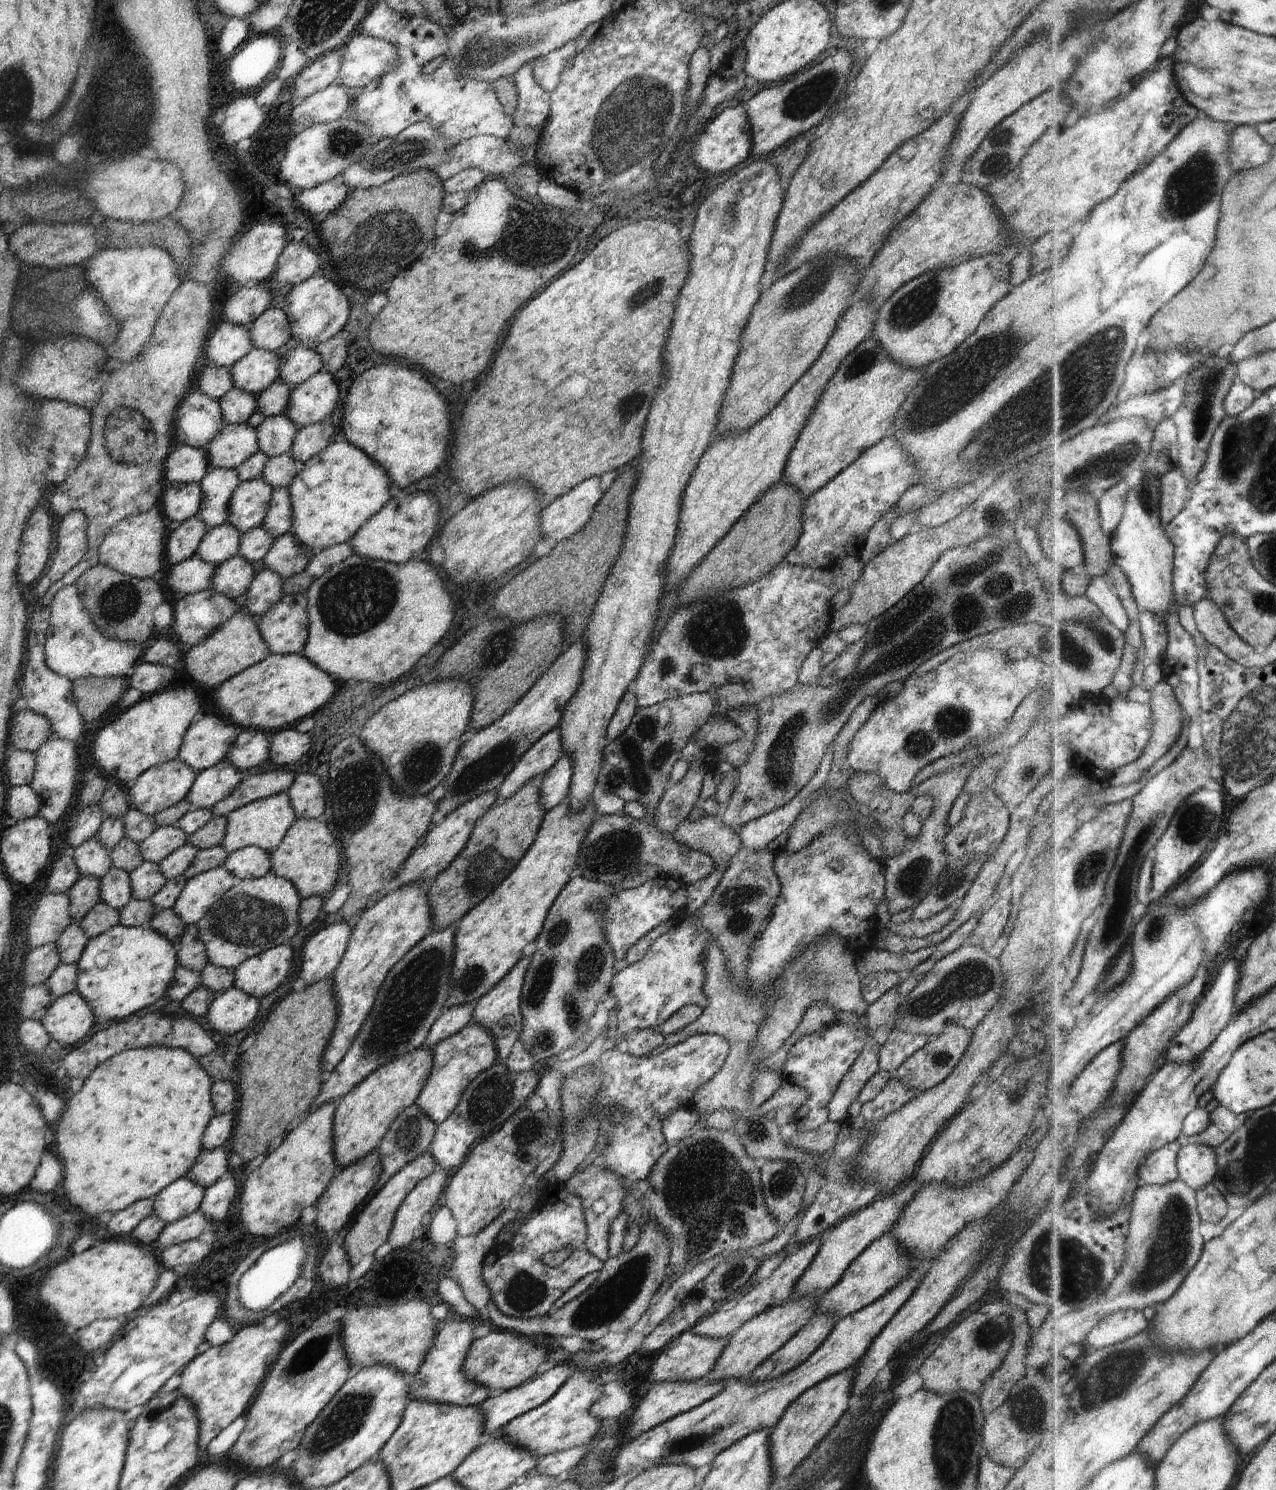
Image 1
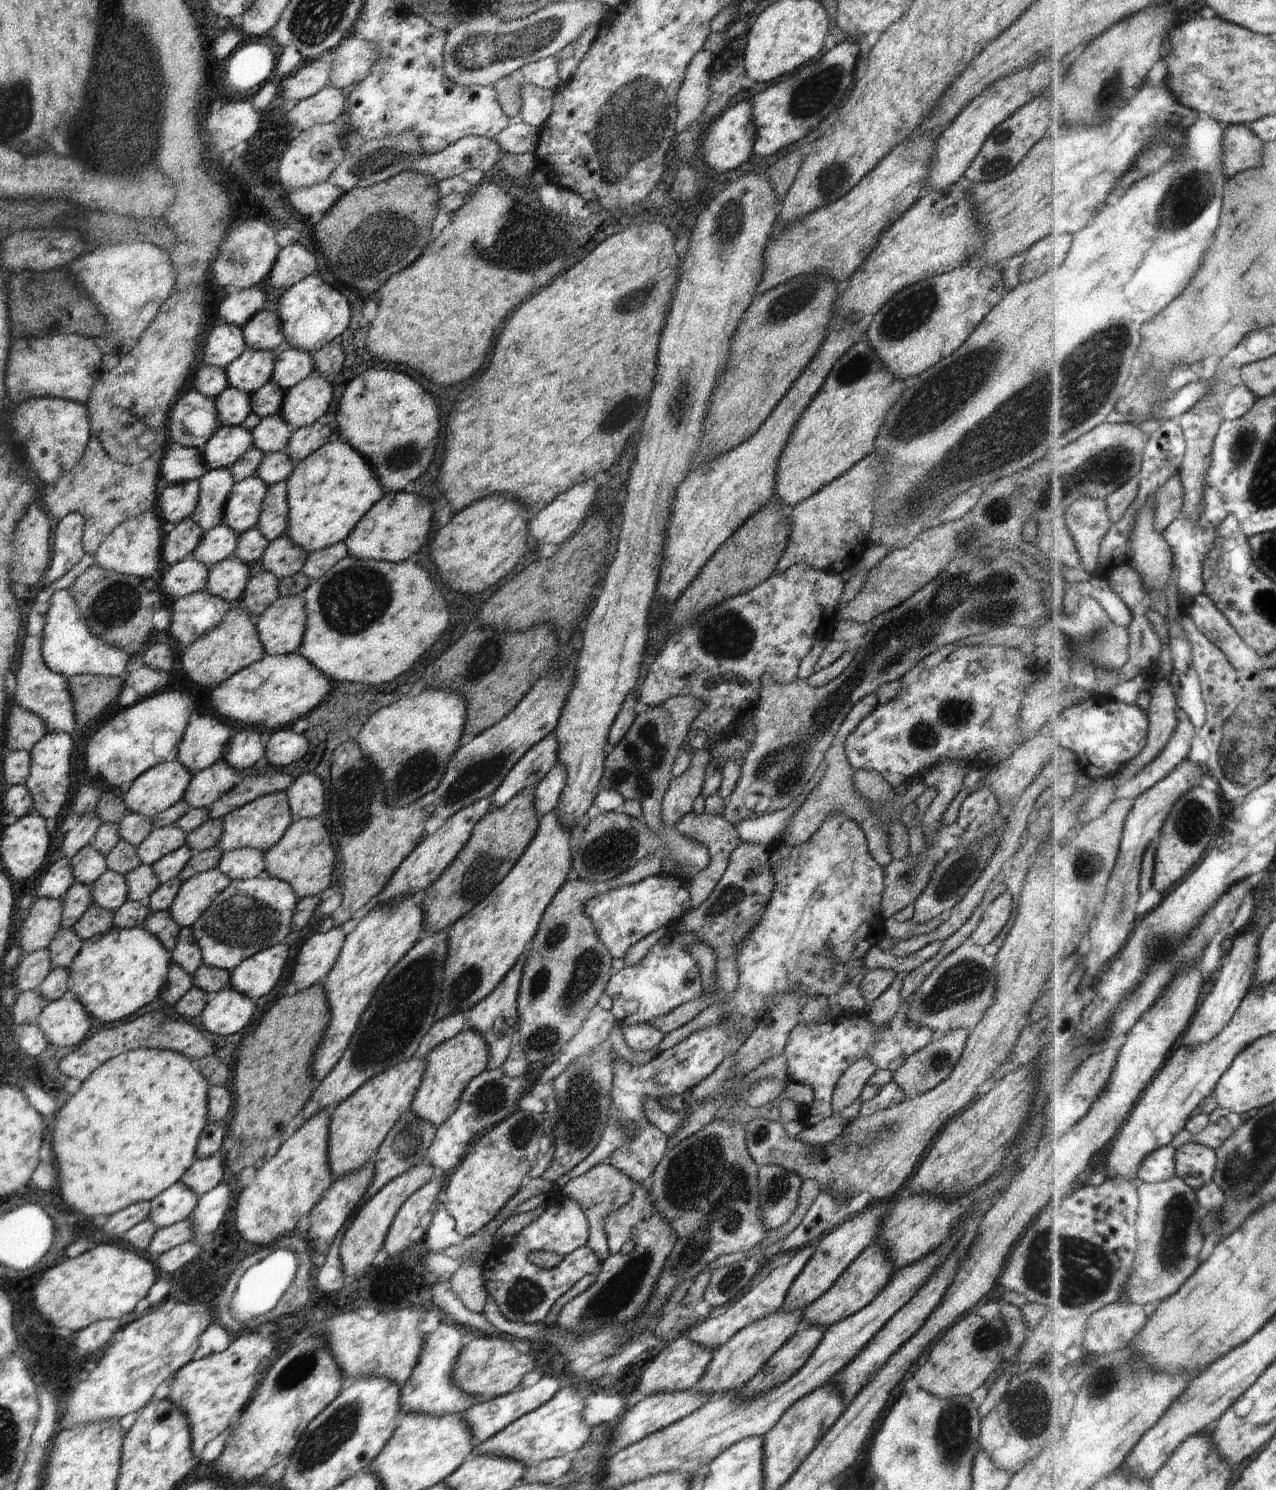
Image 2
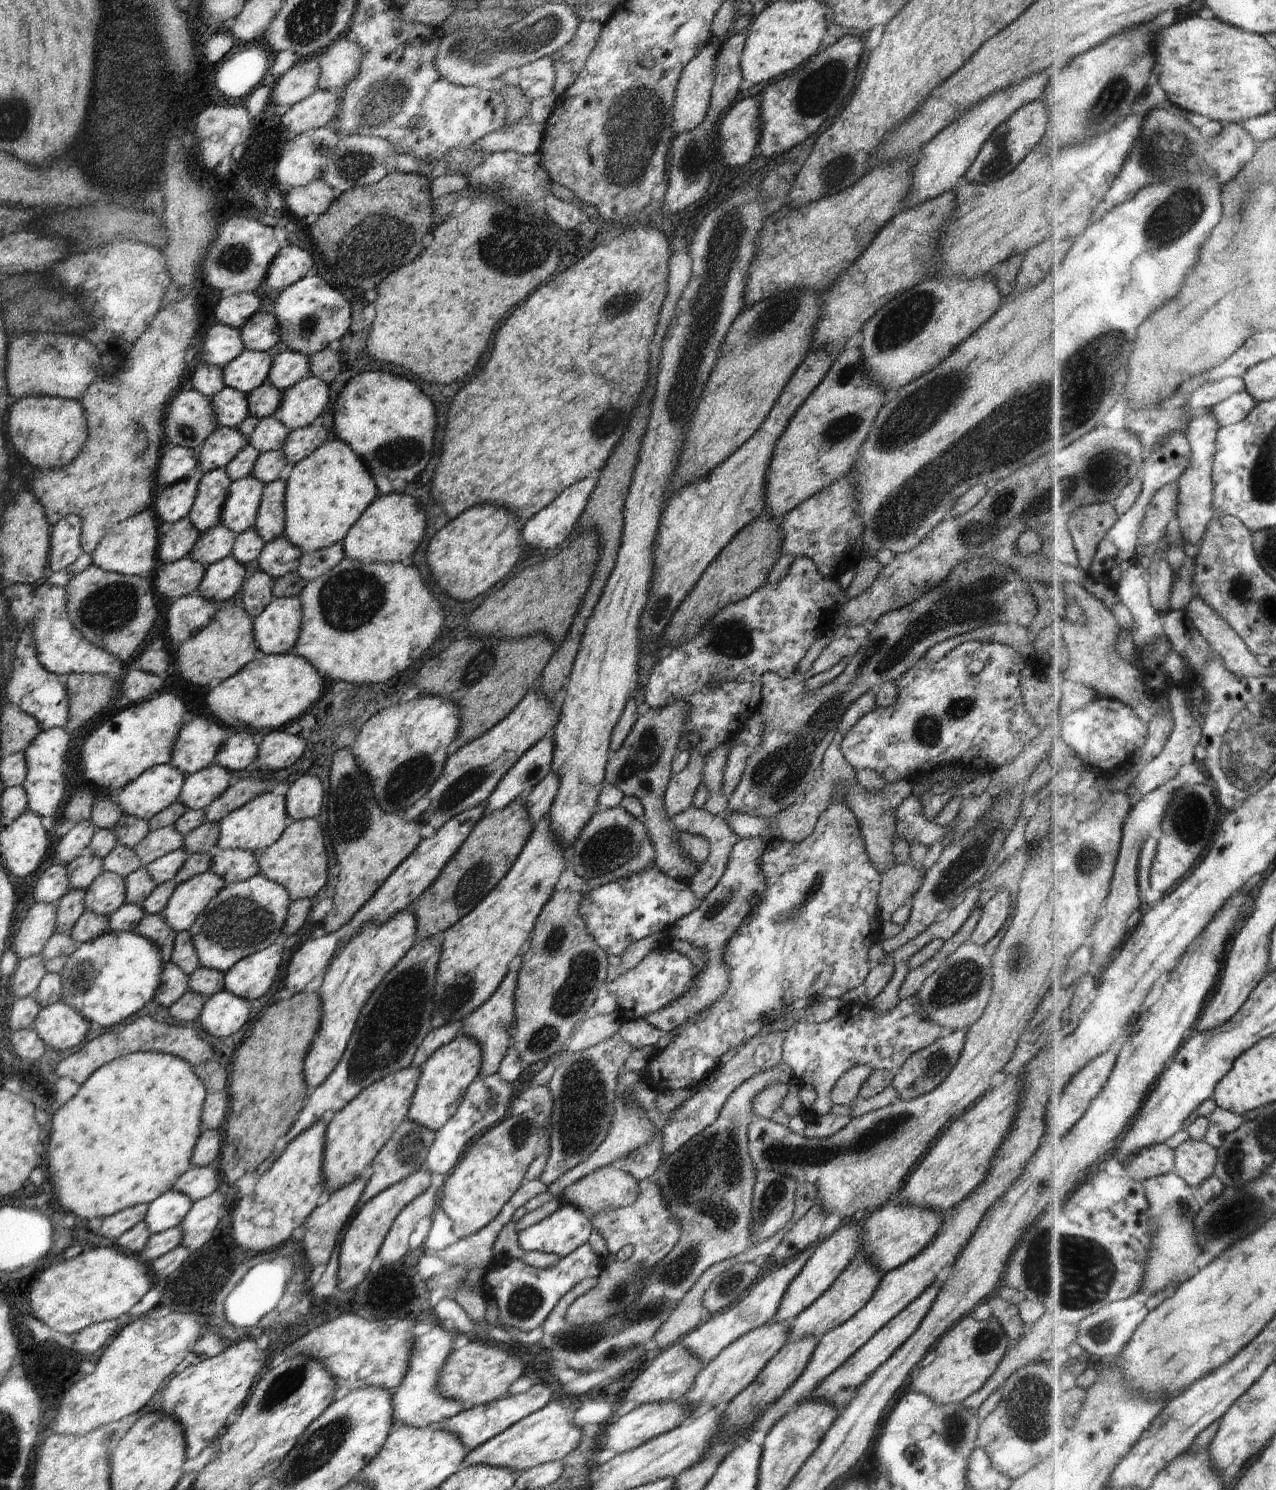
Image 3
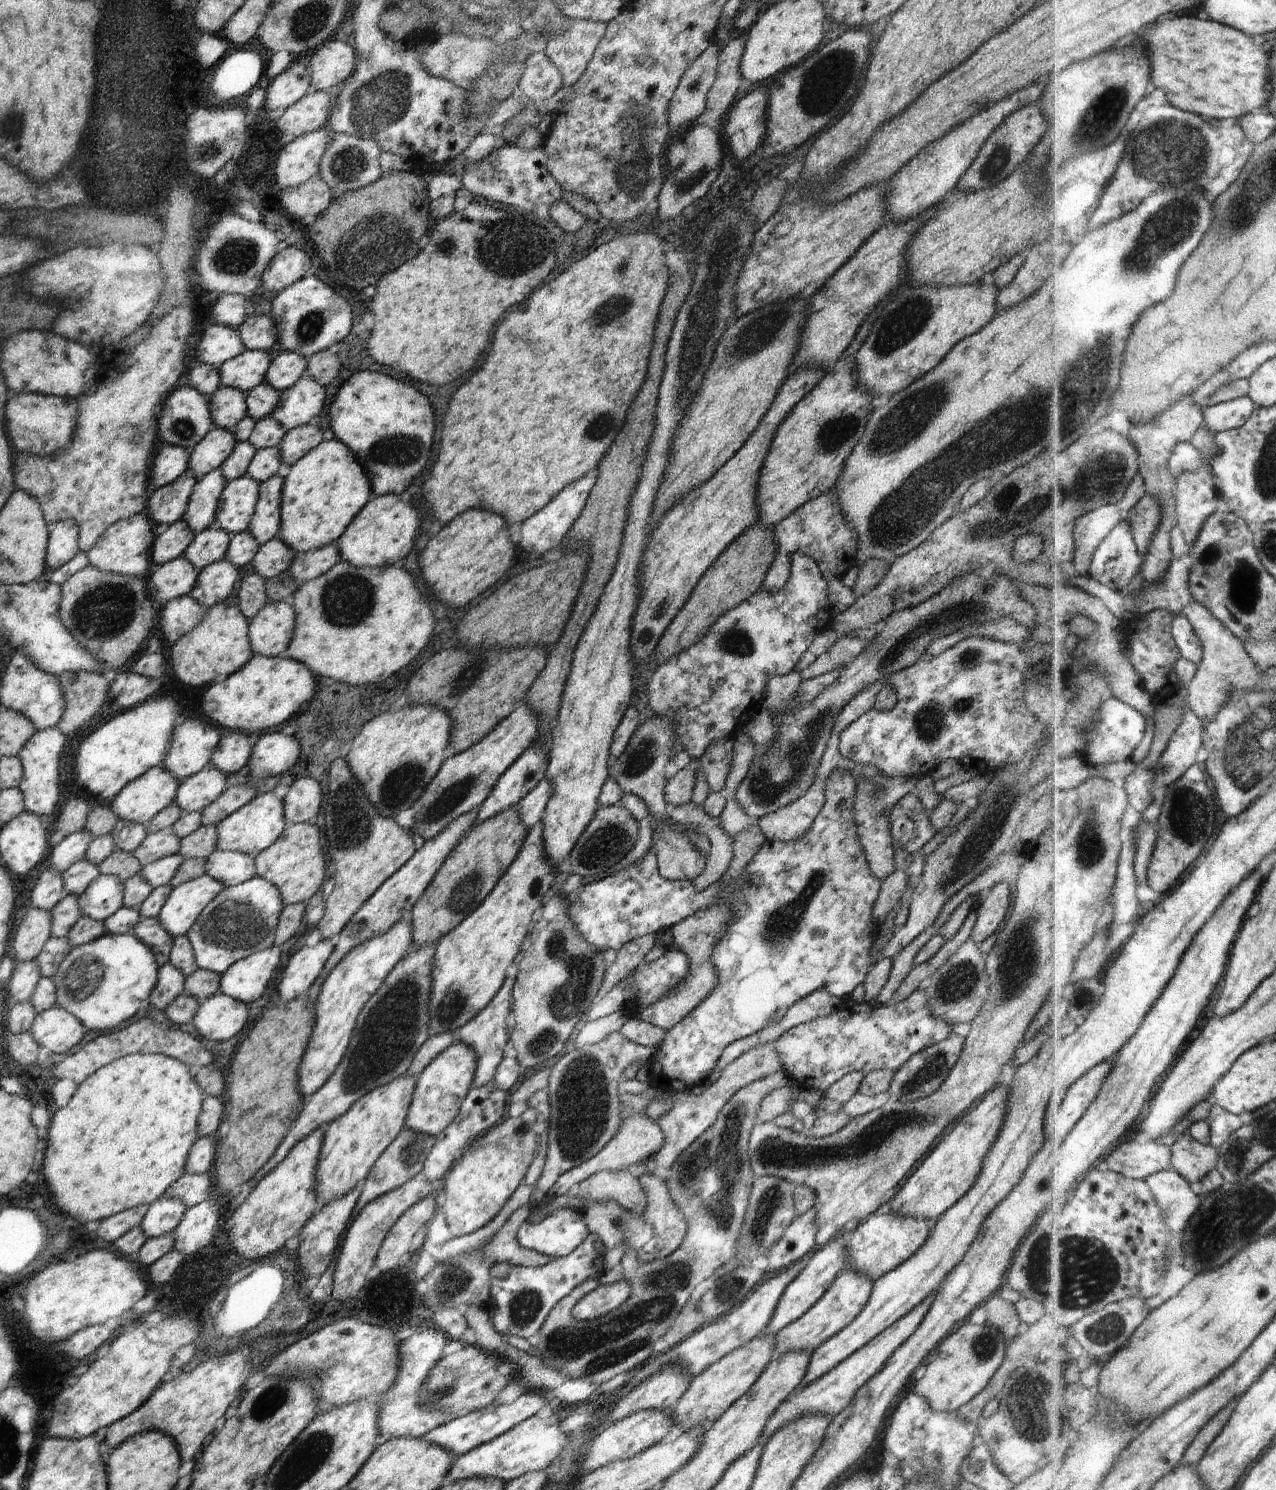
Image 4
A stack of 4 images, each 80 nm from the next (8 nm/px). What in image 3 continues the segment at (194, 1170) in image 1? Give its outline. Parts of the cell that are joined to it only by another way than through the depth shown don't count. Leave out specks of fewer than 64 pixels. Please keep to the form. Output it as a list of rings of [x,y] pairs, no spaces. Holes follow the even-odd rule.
[[[218,1163],[205,1167],[193,1166],[178,1178],[173,1190],[184,1193],[195,1203],[218,1191]]]

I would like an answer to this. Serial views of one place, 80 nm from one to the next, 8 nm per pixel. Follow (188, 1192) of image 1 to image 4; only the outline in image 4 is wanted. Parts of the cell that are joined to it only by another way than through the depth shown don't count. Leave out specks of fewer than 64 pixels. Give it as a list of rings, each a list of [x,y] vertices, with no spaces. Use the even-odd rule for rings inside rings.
[[[160,1198],[149,1206],[139,1227],[148,1239],[170,1234],[180,1224],[186,1209],[178,1199]]]

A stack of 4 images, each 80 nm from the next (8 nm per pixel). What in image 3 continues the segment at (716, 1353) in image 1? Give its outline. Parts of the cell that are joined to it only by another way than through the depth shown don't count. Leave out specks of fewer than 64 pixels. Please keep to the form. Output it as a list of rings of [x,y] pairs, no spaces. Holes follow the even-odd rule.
[[[678,1341],[675,1345],[664,1349],[658,1355],[658,1358],[652,1362],[652,1366],[648,1370],[644,1370],[642,1374],[638,1374],[638,1378],[632,1384],[632,1388],[622,1398],[620,1408],[616,1410],[616,1418],[629,1413],[632,1410],[631,1408],[636,1408],[636,1406],[678,1400],[680,1396],[684,1396],[690,1390],[701,1368],[702,1364],[699,1358],[688,1352],[682,1341]]]

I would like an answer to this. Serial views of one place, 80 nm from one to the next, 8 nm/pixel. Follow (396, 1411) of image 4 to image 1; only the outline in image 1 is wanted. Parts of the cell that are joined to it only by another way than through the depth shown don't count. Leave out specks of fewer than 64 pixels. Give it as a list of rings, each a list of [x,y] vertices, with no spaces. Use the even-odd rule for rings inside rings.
[[[454,1317],[445,1326],[436,1330],[431,1347],[418,1367],[415,1376],[410,1377],[409,1398],[414,1401],[431,1401],[439,1405],[476,1407],[493,1394],[482,1385],[469,1381],[463,1373],[463,1362],[474,1340],[472,1333],[478,1321]]]

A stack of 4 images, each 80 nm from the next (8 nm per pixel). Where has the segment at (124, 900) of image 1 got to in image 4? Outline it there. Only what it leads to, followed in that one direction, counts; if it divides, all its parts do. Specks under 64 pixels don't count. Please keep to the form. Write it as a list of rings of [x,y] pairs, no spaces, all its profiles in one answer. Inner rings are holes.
[[[100,875],[78,897],[82,915],[106,920],[123,907],[124,882],[116,875]]]

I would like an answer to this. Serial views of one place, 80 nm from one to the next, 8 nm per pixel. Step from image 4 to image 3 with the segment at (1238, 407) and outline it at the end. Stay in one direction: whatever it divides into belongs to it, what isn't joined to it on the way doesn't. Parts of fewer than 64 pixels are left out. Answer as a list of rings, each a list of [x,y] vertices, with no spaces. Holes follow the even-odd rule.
[[[1249,391],[1234,395],[1215,406],[1210,413],[1215,414],[1224,427],[1244,422],[1259,406],[1259,401]]]

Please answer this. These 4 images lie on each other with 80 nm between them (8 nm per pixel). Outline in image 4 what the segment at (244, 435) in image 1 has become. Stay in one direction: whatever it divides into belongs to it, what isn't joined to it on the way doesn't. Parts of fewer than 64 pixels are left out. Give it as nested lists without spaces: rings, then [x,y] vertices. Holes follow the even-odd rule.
[[[214,427],[191,451],[188,470],[197,480],[202,479],[228,460],[236,444],[237,439],[233,430]]]

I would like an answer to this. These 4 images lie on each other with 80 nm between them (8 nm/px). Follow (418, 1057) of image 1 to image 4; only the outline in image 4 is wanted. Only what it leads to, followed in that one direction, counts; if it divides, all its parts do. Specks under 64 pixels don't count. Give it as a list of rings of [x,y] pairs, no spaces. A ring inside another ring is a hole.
[[[417,1076],[398,1077],[359,1098],[346,1114],[325,1128],[323,1145],[315,1168],[315,1193],[319,1203],[341,1199],[368,1176],[379,1156],[405,1126]]]

